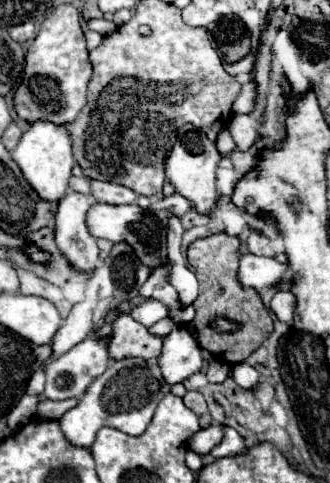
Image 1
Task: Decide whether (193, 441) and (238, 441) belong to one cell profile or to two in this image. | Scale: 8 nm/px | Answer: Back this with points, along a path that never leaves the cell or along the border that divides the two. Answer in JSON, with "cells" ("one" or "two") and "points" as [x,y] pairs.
{"cells":"two","points":[[209,456],[209,453],[222,441],[222,438],[224,437],[224,427]]}

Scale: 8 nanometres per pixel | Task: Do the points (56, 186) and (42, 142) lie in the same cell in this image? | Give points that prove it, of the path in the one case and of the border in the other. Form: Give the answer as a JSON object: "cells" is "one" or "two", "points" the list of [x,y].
{"cells":"one","points":[[52,185]]}

